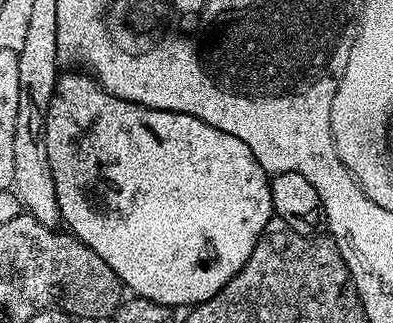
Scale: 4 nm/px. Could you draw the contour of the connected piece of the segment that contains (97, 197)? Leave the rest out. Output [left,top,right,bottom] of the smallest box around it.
[45,72,273,307]

